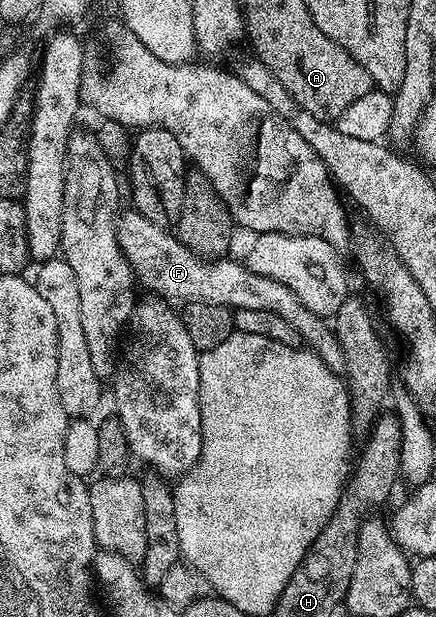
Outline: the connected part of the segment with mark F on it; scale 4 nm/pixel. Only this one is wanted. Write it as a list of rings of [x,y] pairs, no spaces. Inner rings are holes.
[[[133,209],[123,210],[118,223],[118,244],[134,271],[135,280],[147,287],[146,291],[167,301],[182,299],[183,304],[207,303],[217,307],[240,309],[264,309],[284,317],[296,333],[300,333],[303,344],[332,369],[332,373],[341,376],[346,369],[344,349],[338,340],[333,326],[323,316],[304,309],[304,305],[286,283],[272,277],[260,277],[252,273],[245,262],[238,262],[229,257],[204,259],[192,249],[188,249],[178,240],[173,230],[152,225],[144,216]]]

